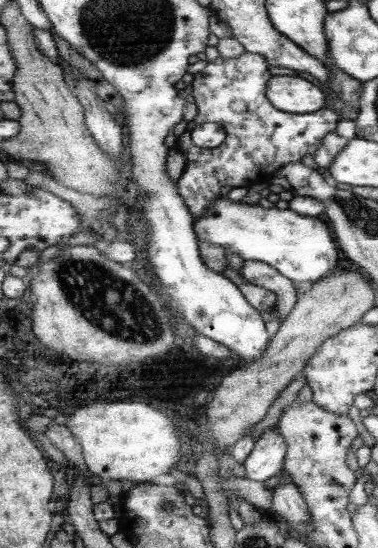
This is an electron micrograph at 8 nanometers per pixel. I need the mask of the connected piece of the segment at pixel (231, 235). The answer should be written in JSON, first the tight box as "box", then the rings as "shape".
{"box":[195,197,339,282],"shape":[[[223,197],[195,219],[195,231],[200,241],[220,245],[225,251],[229,249],[244,260],[267,263],[294,282],[321,280],[331,274],[339,261],[337,243],[331,227],[323,223],[323,218],[305,217],[289,208],[265,209]]]}

